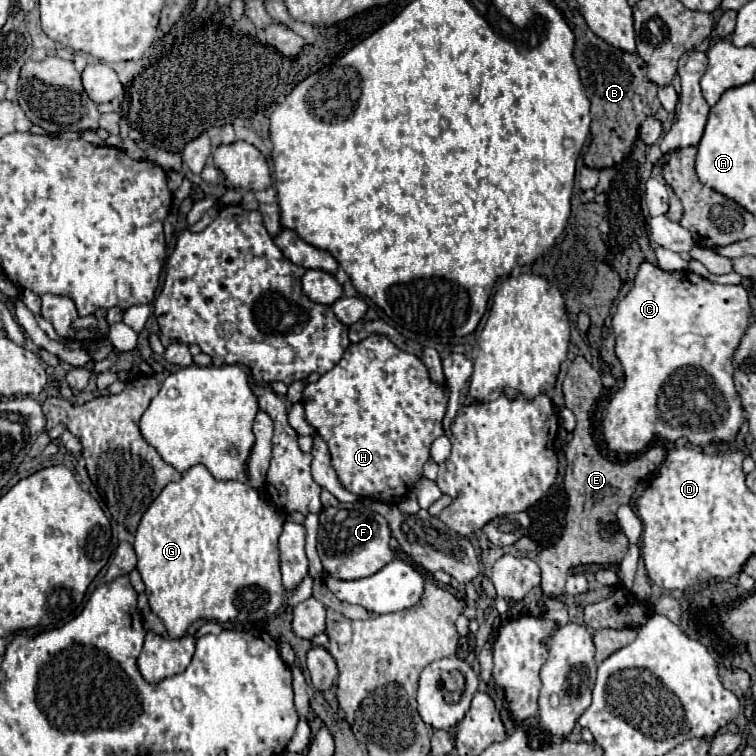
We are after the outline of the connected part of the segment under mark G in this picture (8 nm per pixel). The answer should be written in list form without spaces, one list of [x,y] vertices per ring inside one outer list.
[[[193,465],[181,481],[169,483],[159,493],[141,517],[133,547],[151,611],[163,621],[171,639],[183,637],[197,621],[261,621],[283,605],[277,539],[285,519],[285,513],[267,505],[251,485],[217,481],[203,465]]]

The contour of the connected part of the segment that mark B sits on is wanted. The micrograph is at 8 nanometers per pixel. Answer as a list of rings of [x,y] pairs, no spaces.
[[[565,9],[563,13],[573,25],[573,57],[581,75],[581,83],[585,85],[585,93],[591,101],[591,143],[583,155],[583,161],[589,167],[605,169],[623,161],[631,153],[641,121],[649,115],[655,115],[661,107],[657,99],[657,85],[647,81],[645,61],[637,53],[627,53],[605,43],[587,27],[579,11]]]

